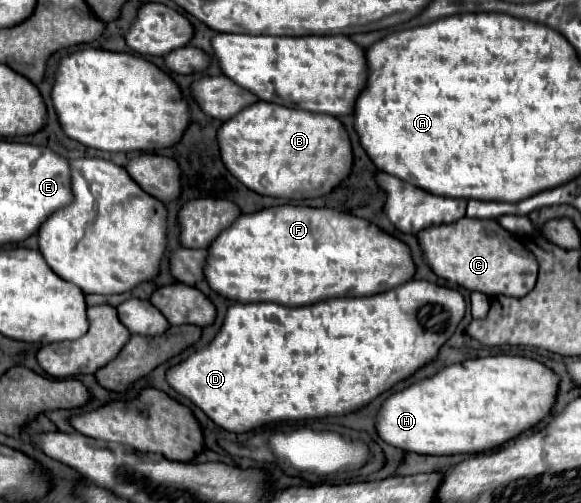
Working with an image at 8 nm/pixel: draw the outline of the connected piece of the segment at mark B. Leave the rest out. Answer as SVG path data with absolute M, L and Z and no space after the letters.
M255 102L223 122L217 144L225 168L249 190L287 200L317 198L331 192L351 170L351 142L341 122L329 114L291 110Z

